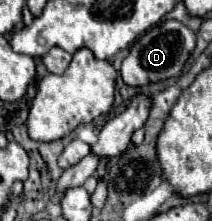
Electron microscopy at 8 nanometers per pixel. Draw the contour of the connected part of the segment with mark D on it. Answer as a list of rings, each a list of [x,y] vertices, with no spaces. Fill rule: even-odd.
[[[165,20],[155,28],[151,28],[149,32],[145,32],[133,44],[129,56],[121,64],[121,78],[127,86],[147,86],[151,82],[177,78],[183,72],[193,48],[195,48],[195,32],[187,28],[183,22]]]

